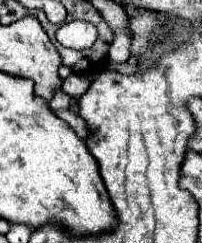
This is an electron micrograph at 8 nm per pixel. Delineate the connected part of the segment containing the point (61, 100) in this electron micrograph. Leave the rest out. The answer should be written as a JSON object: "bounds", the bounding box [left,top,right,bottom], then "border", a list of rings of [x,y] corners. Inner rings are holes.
{"bounds":[49,88,71,112],"border":[[[55,88],[53,98],[49,100],[49,108],[51,108],[53,112],[57,112],[59,106],[69,106],[69,102],[71,102],[71,96],[67,96],[61,88]]]}

